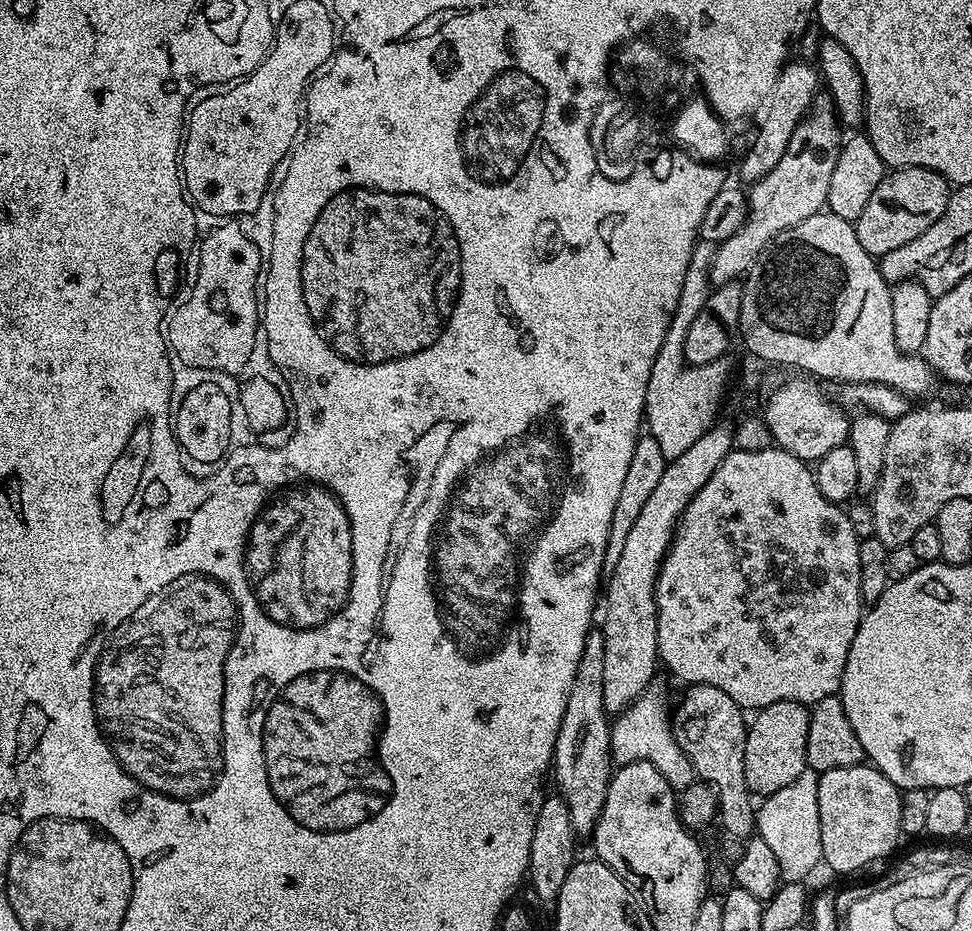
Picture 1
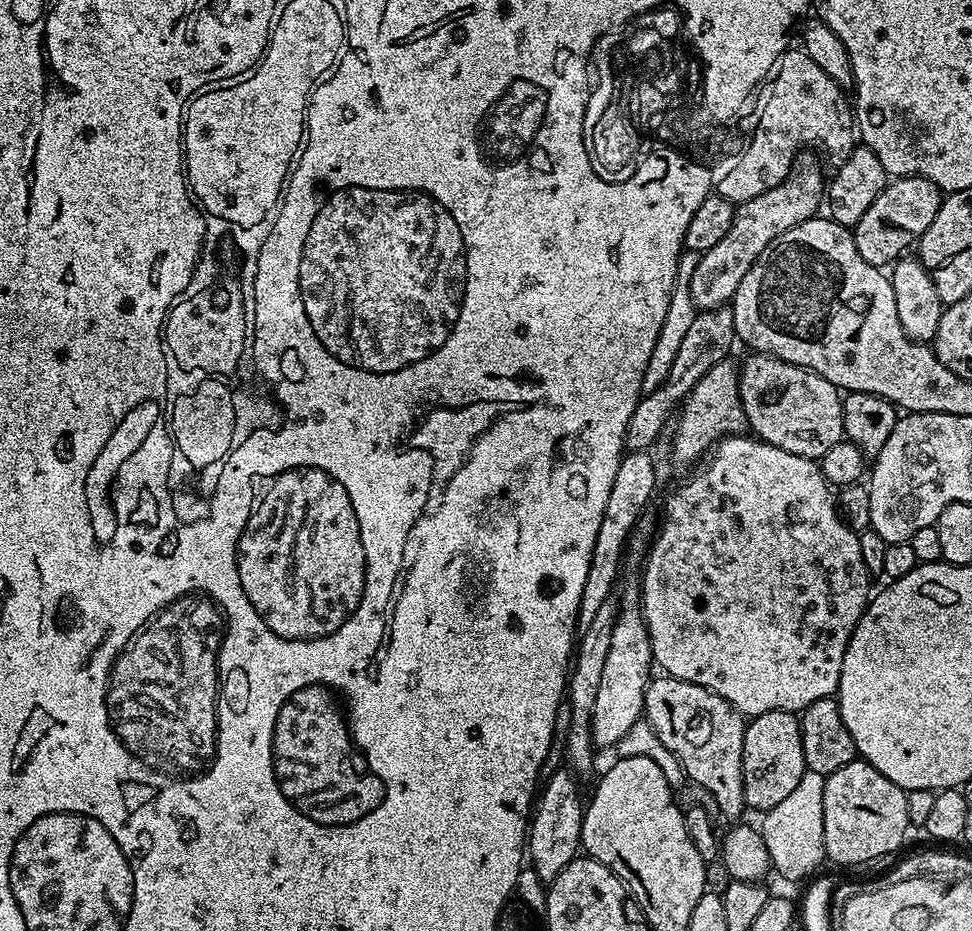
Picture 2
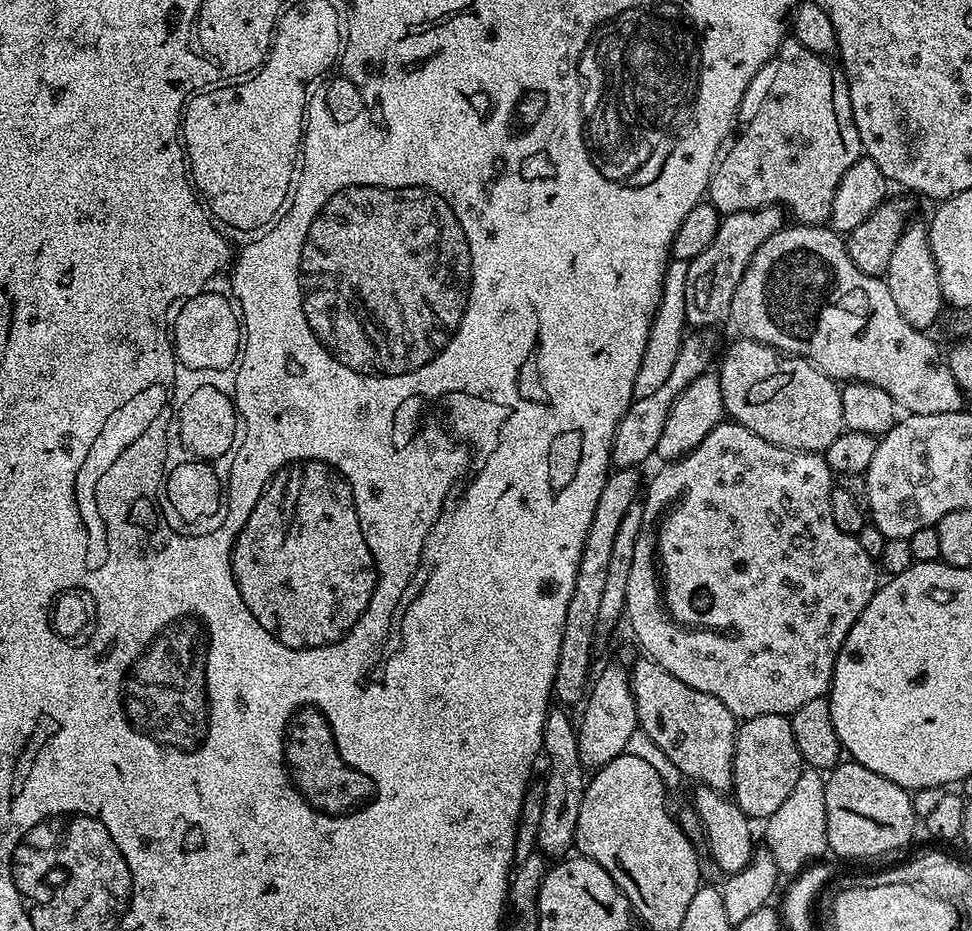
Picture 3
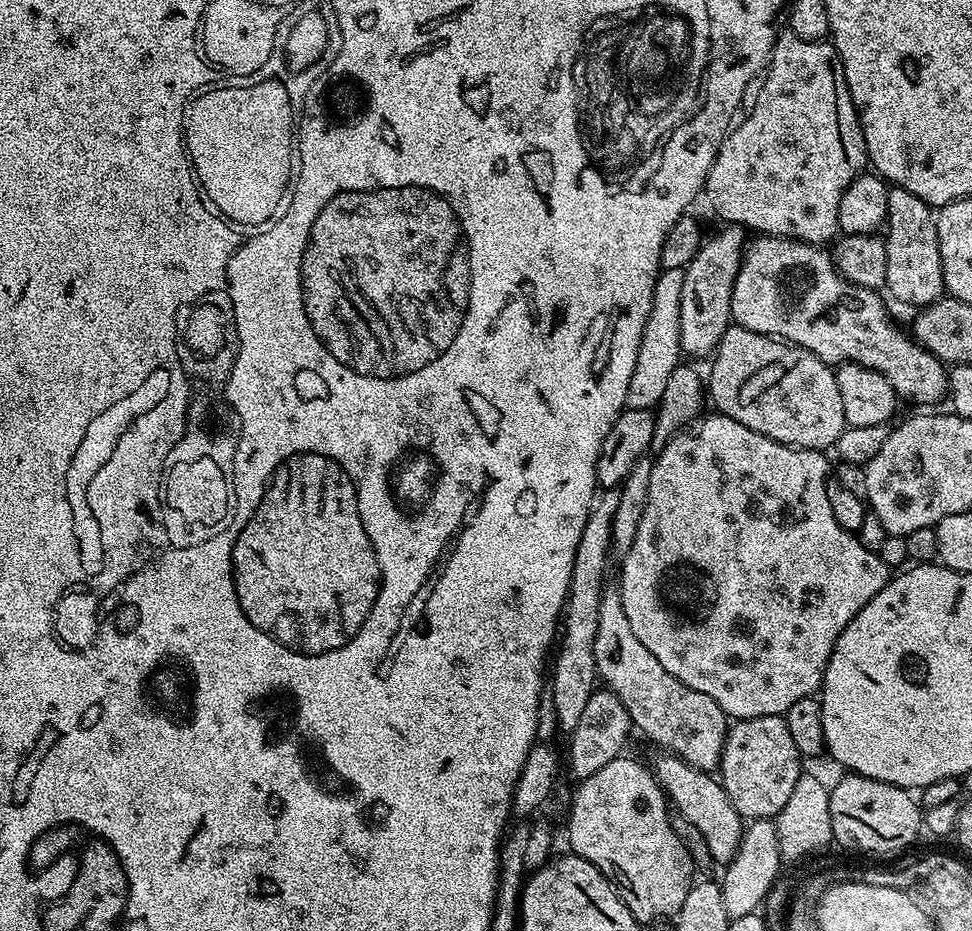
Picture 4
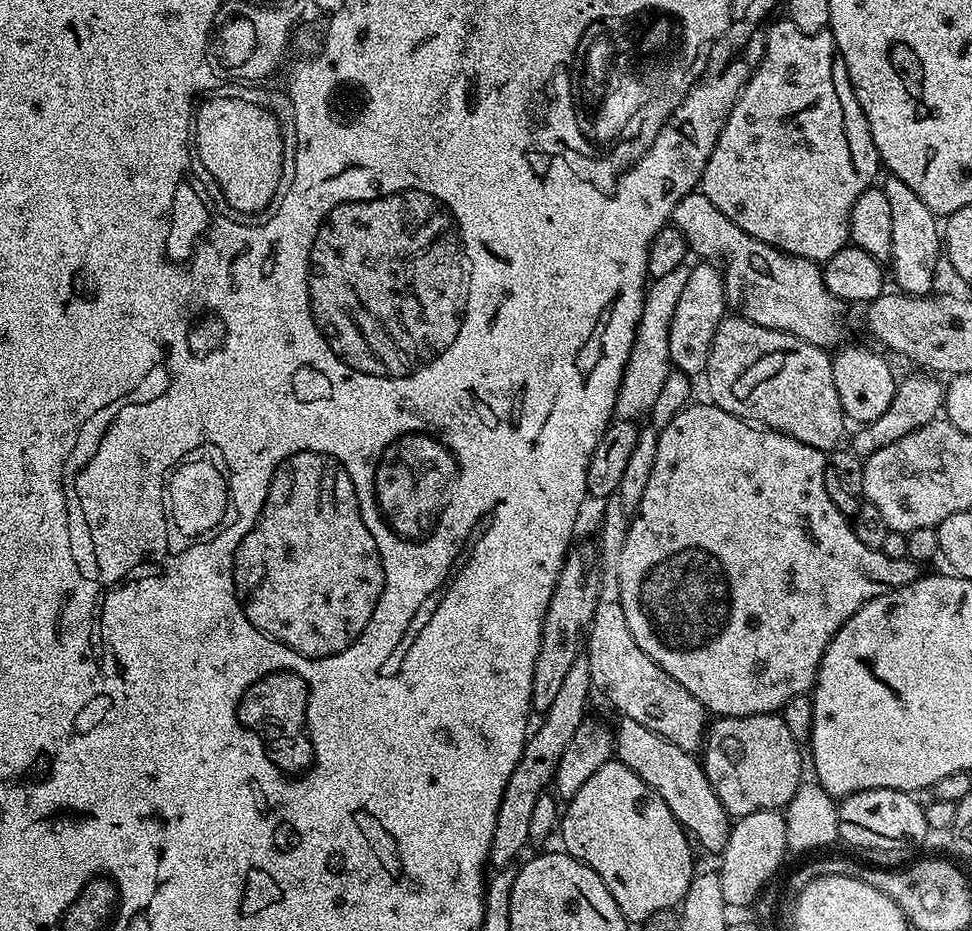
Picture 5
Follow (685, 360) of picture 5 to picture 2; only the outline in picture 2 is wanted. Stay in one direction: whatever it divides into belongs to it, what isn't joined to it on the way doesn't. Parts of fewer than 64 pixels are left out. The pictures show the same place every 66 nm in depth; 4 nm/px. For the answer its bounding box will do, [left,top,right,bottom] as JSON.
[688,154,826,310]

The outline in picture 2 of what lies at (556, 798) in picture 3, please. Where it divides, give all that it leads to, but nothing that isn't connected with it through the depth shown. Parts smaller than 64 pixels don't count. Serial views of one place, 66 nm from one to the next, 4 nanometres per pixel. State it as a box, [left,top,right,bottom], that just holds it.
[526,770,585,882]

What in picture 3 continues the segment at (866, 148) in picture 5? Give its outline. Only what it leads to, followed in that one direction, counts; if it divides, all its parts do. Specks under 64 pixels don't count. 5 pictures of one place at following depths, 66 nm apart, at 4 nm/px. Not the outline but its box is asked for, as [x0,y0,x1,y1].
[706,38,862,225]

